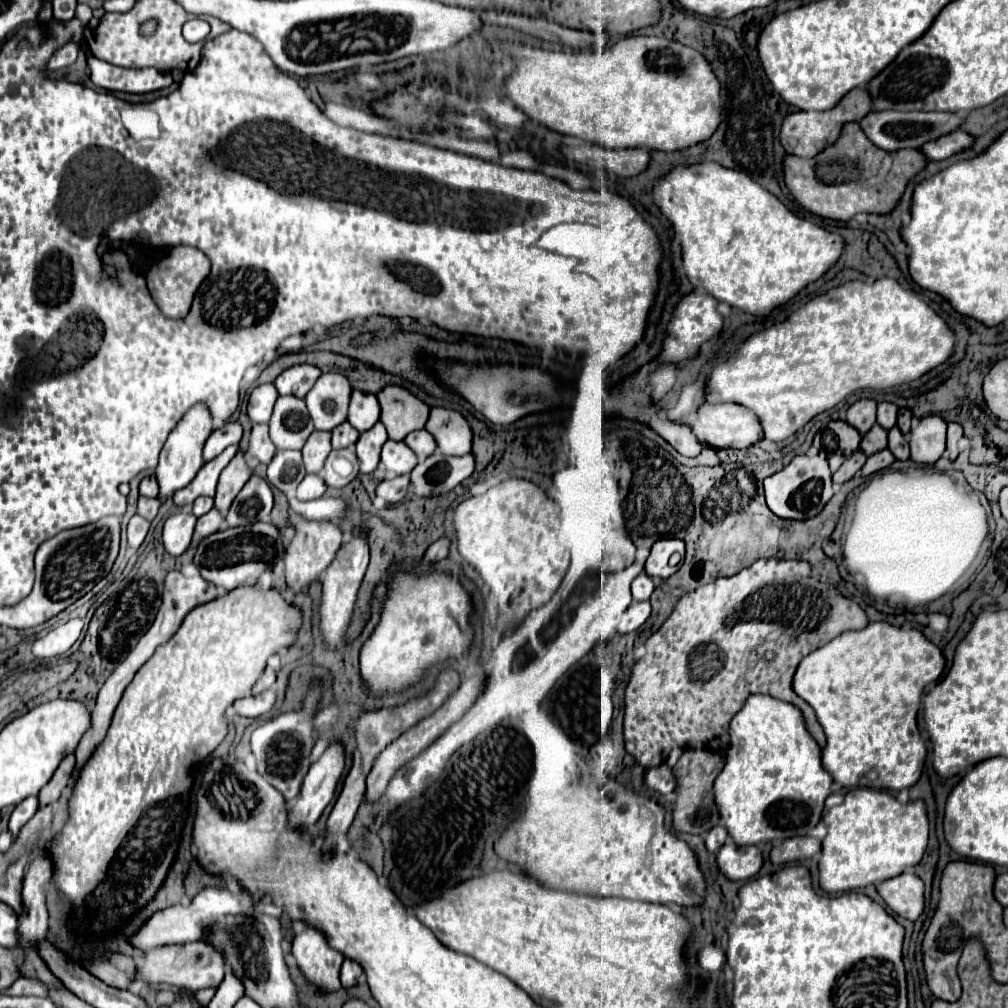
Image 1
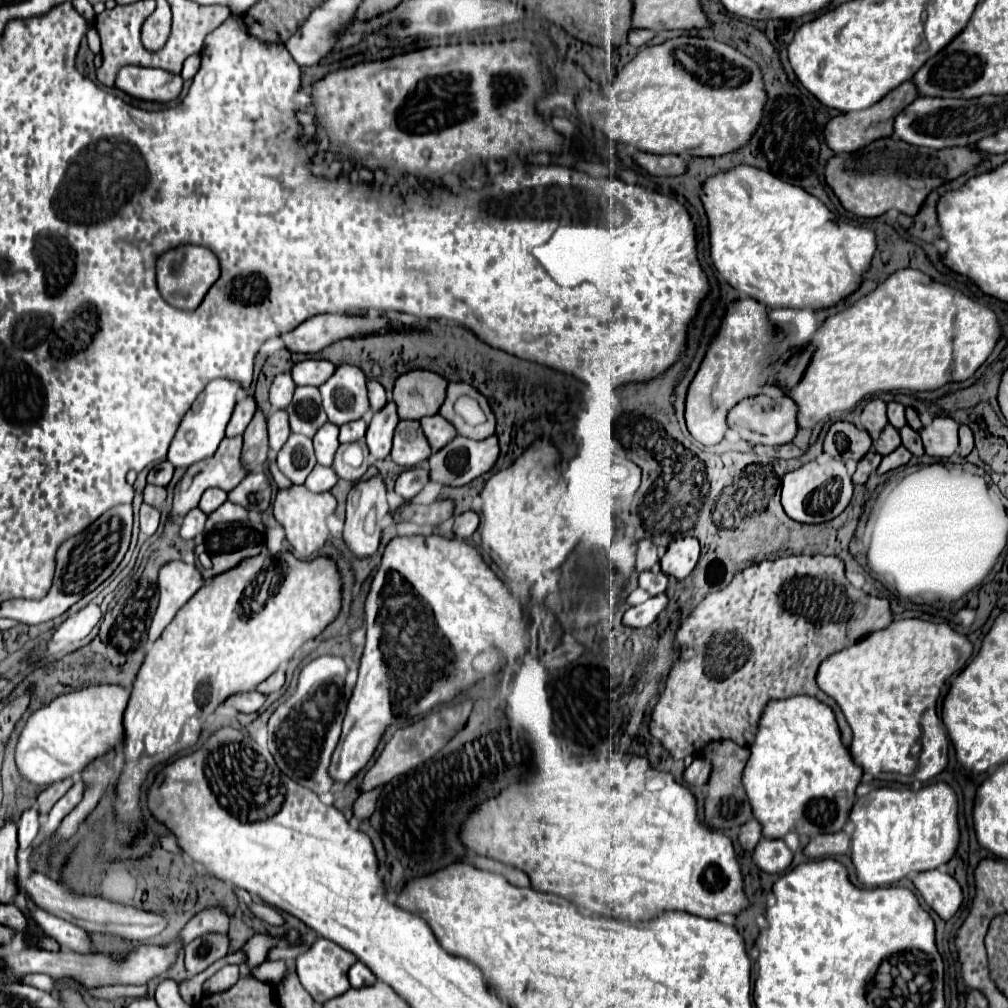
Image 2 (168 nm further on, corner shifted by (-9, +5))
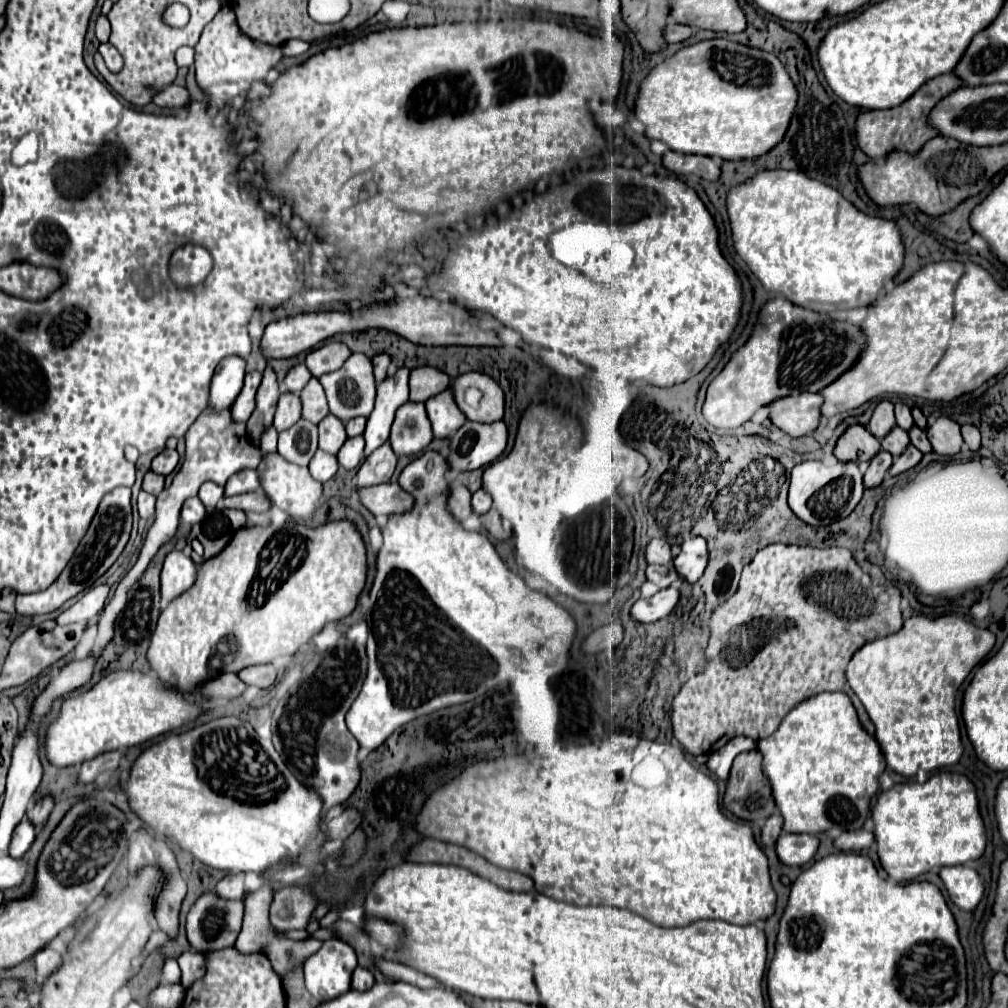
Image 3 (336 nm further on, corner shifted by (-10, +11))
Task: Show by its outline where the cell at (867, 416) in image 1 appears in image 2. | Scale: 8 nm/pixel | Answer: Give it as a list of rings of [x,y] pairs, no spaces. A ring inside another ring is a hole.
[[[872,399],[862,415],[860,415],[860,421],[864,425],[864,429],[870,433],[872,439],[876,439],[880,435],[880,431],[888,425],[888,417],[886,417],[886,403],[882,399]]]

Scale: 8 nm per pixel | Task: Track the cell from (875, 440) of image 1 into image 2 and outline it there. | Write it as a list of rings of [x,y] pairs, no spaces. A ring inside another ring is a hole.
[[[886,425],[884,431],[880,433],[880,437],[874,441],[874,449],[876,449],[880,455],[888,455],[888,453],[892,453],[896,447],[900,447],[900,433],[898,433],[892,425]]]

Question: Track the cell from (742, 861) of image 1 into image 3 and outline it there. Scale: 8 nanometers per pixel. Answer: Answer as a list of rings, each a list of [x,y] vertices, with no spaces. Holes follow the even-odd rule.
[[[781,833],[775,843],[775,853],[783,865],[805,865],[817,851],[815,835],[793,835]]]

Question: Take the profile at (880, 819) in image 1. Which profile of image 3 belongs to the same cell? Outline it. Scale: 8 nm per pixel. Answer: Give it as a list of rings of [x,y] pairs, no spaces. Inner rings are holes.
[[[935,773],[923,785],[921,783],[897,783],[877,795],[877,803],[871,809],[875,823],[875,845],[883,871],[893,881],[909,881],[921,873],[927,873],[945,865],[961,865],[975,861],[985,851],[985,827],[977,807],[977,793],[973,783],[959,773]]]

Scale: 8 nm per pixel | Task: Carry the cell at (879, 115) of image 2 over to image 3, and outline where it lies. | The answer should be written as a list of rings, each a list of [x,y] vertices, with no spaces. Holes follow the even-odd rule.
[[[949,73],[937,75],[929,81],[925,81],[901,105],[891,107],[891,109],[877,109],[877,111],[861,113],[855,121],[855,139],[857,139],[859,149],[871,159],[881,159],[881,155],[885,155],[885,151],[891,151],[891,147],[905,147],[905,149],[917,153],[925,141],[929,141],[937,135],[929,125],[925,125],[925,111],[929,111],[929,107],[933,107],[933,103],[937,103],[937,99],[941,99],[941,95],[947,95],[949,91],[955,91],[957,87],[961,87],[961,83],[957,83],[957,79],[953,79]]]

